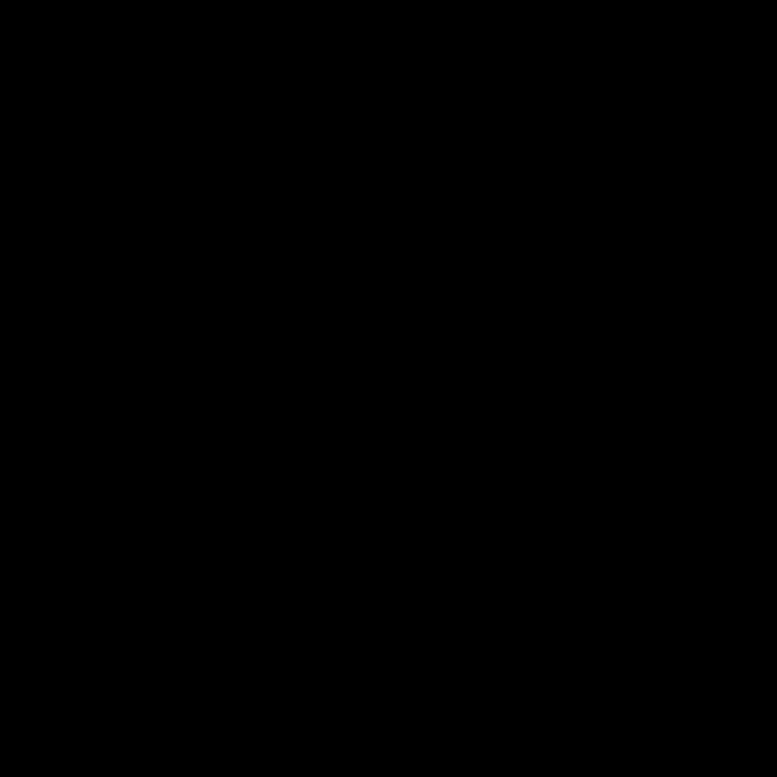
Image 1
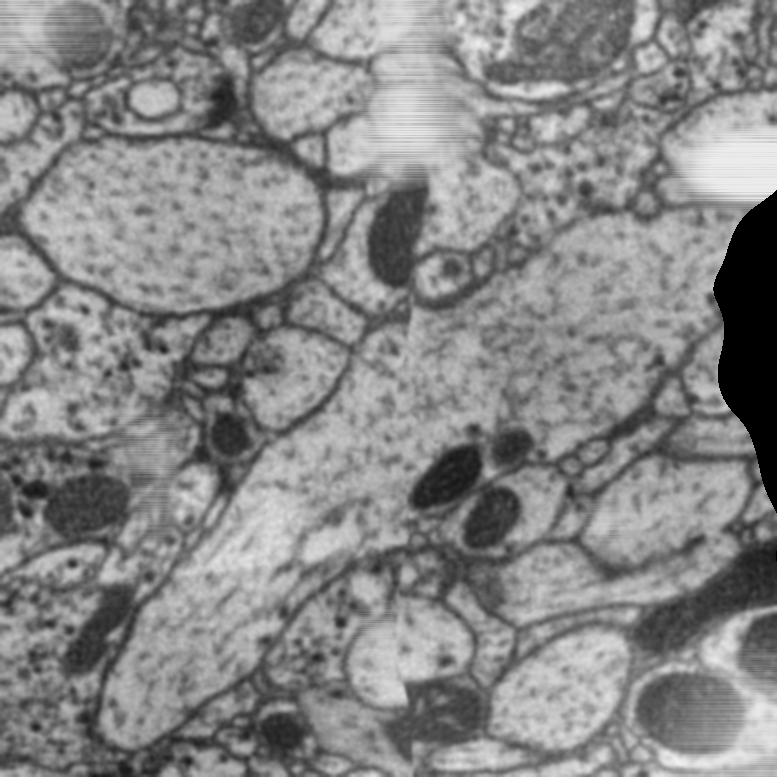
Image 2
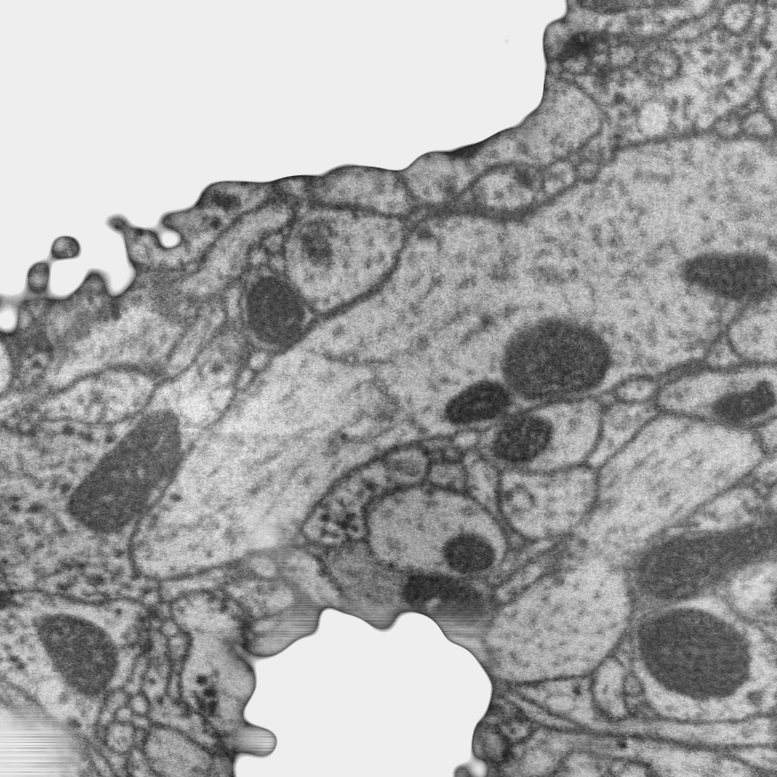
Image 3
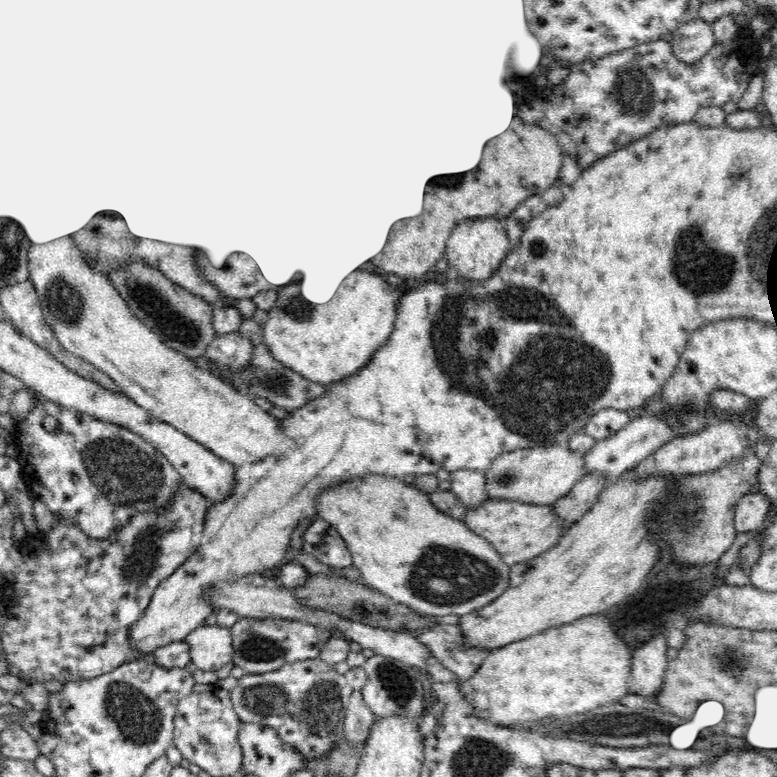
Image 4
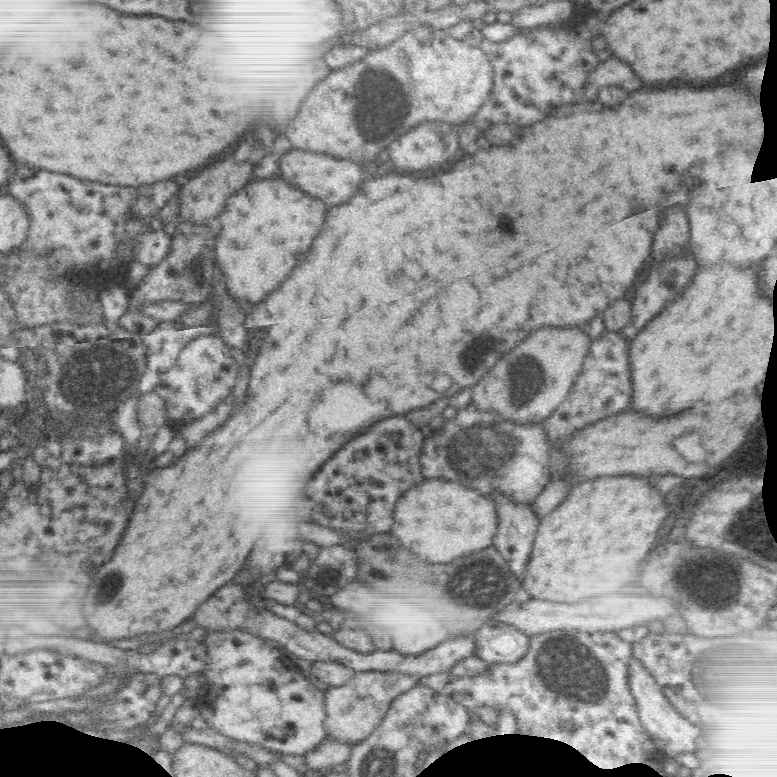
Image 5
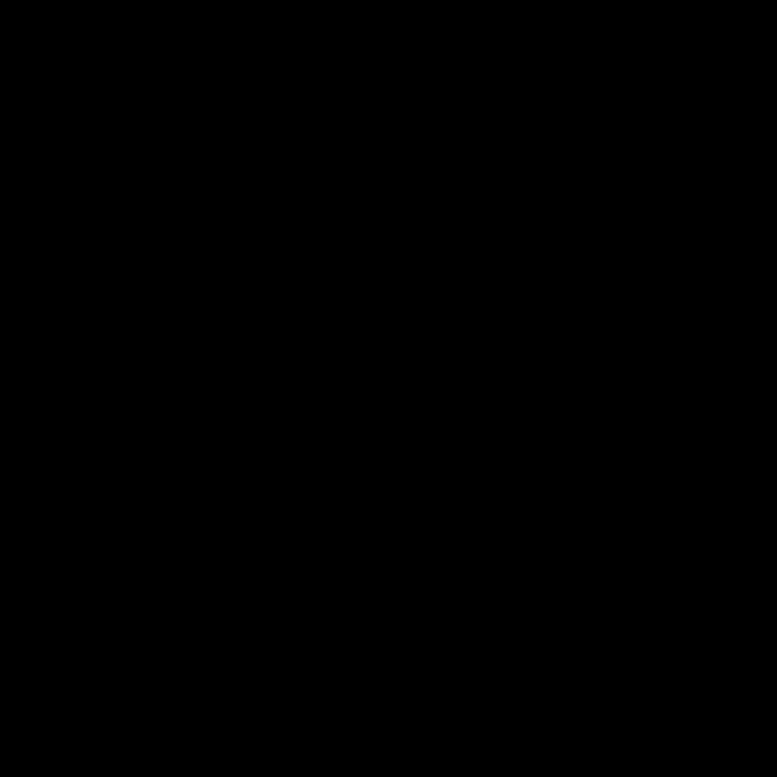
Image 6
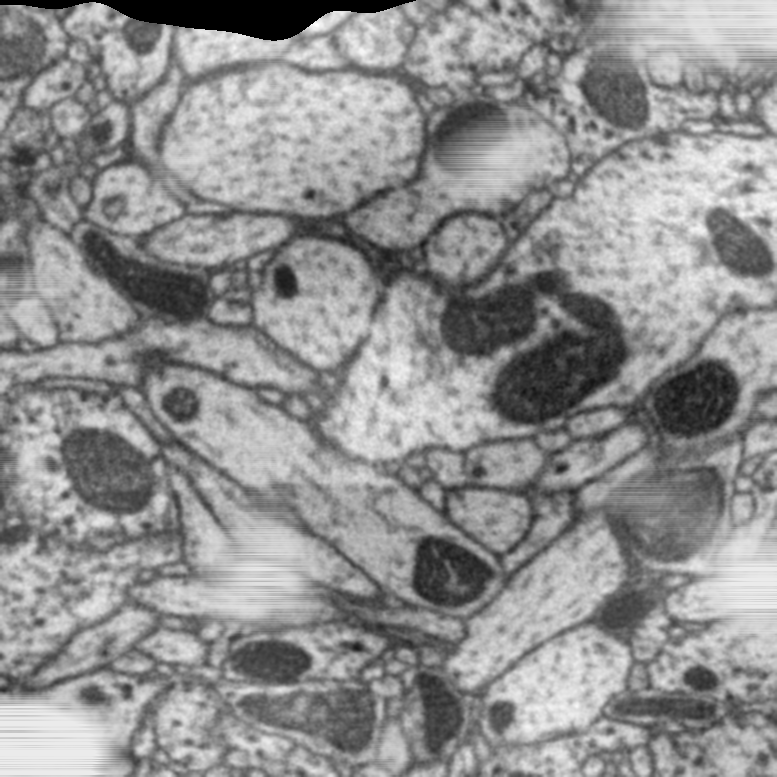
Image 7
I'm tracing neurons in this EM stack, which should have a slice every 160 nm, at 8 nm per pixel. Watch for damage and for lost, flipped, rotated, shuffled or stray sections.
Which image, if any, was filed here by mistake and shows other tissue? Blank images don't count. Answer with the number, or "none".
none

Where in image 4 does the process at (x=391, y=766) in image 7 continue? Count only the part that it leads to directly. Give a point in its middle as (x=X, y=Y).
(x=359, y=721)

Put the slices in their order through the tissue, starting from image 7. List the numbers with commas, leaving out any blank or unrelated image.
7, 4, 3, 2, 5

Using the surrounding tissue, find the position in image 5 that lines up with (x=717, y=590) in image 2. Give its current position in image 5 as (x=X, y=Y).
(x=729, y=460)

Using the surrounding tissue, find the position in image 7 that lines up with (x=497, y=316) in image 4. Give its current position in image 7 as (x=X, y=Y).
(x=490, y=304)

